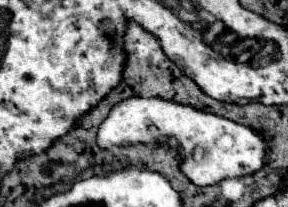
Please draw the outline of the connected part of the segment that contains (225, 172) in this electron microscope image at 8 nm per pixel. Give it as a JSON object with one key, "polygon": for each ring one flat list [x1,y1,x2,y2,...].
{"polygon":[[128,98,112,108,98,130,98,146,102,150,132,144,168,144,168,140,176,142,174,150,182,154,180,170,196,186,218,184,224,178,252,174,264,166,266,158,266,142,258,132,222,116,162,98]]}

